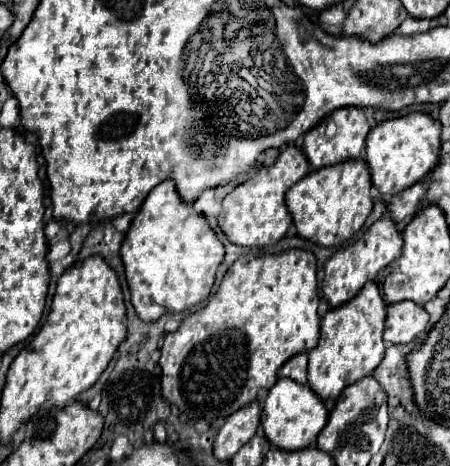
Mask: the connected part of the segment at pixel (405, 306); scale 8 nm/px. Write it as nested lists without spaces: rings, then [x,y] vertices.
[[[412,301],[388,305],[384,341],[392,345],[410,343],[426,329],[426,325],[428,325],[428,313],[424,307]]]

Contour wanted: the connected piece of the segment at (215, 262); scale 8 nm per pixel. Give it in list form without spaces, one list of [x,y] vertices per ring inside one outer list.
[[[164,181],[148,193],[140,211],[134,215],[130,229],[124,237],[122,249],[120,249],[120,257],[122,257],[124,269],[126,269],[126,281],[128,281],[128,289],[132,295],[130,301],[134,305],[138,317],[142,321],[158,321],[162,317],[162,315],[158,315],[160,309],[164,313],[186,311],[210,295],[216,269],[224,259],[224,245],[216,237],[216,233],[210,229],[204,215],[196,213],[190,203],[184,203],[180,199],[174,183]]]

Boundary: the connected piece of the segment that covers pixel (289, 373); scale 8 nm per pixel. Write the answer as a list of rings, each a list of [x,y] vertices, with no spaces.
[[[296,355],[280,369],[280,377],[288,377],[300,385],[306,385],[306,355]]]

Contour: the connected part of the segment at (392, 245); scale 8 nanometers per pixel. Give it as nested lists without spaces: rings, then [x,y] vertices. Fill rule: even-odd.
[[[390,217],[378,219],[364,233],[362,239],[358,239],[356,243],[352,243],[346,249],[340,249],[326,261],[326,265],[324,265],[326,275],[322,281],[324,299],[330,303],[330,307],[340,307],[340,305],[348,303],[350,299],[354,299],[358,295],[358,291],[364,287],[366,281],[372,281],[380,269],[384,269],[386,265],[390,265],[394,259],[400,257],[400,249],[402,249],[402,235],[396,229],[396,223]]]

